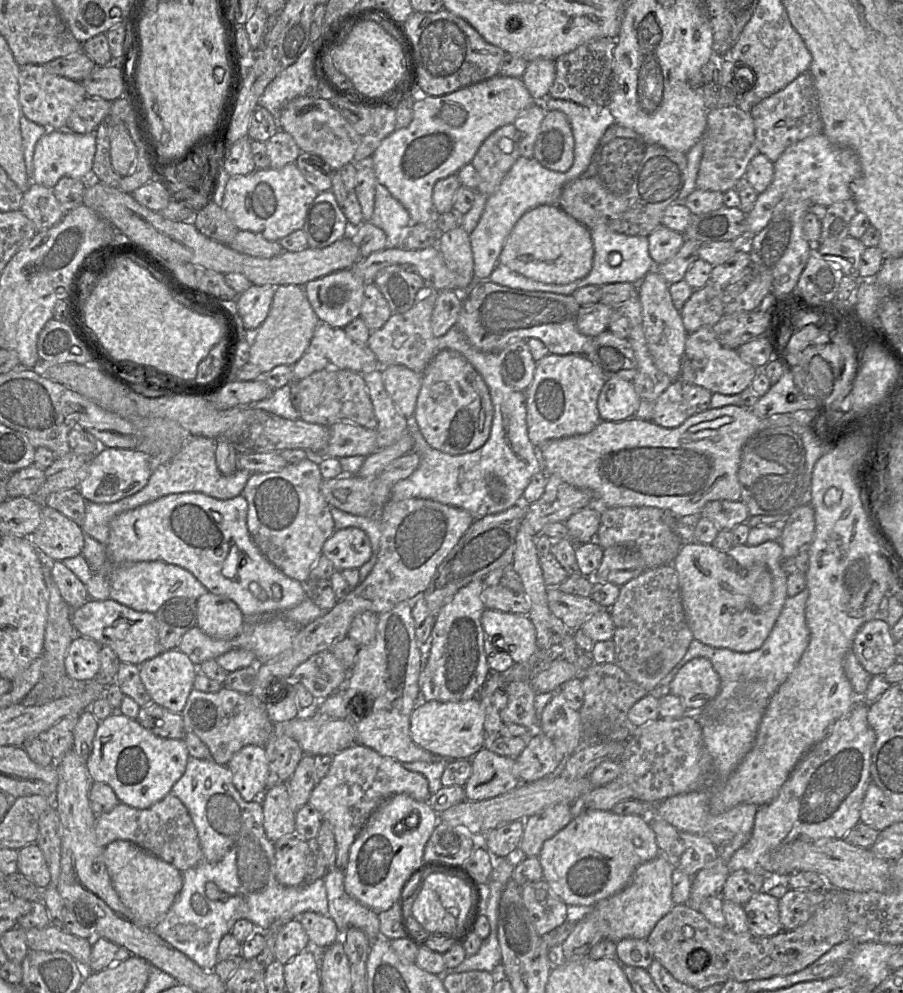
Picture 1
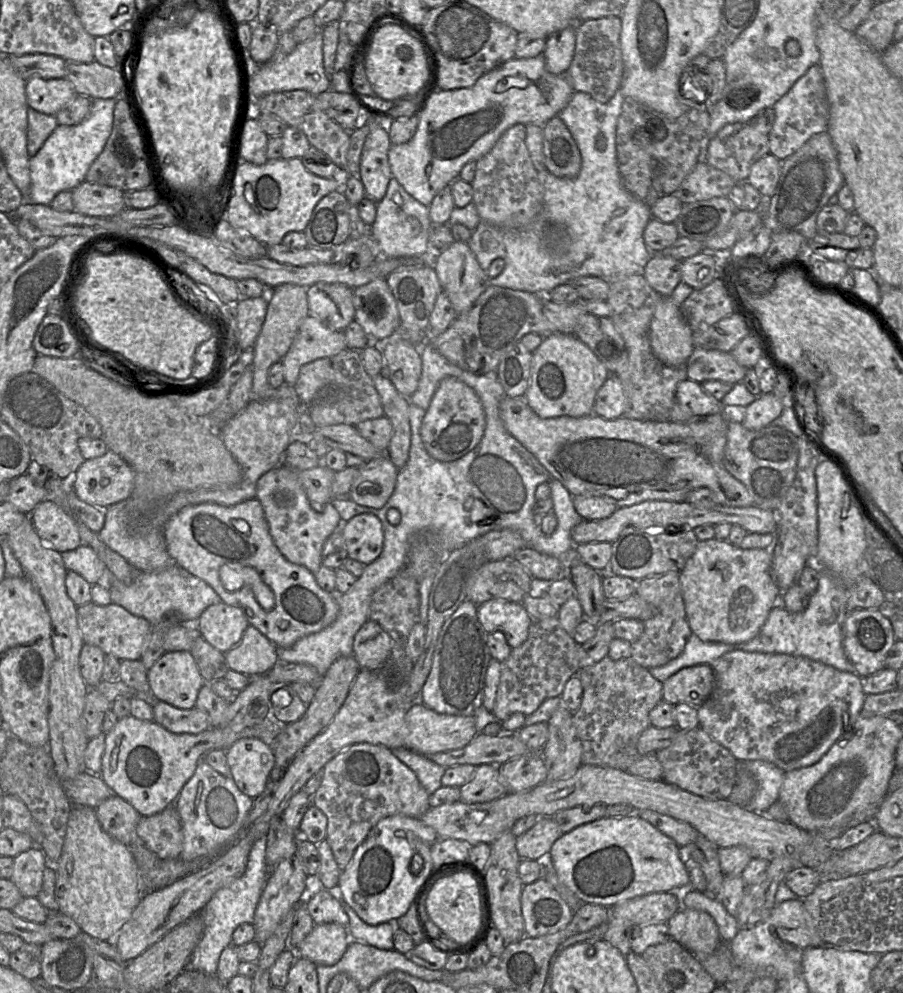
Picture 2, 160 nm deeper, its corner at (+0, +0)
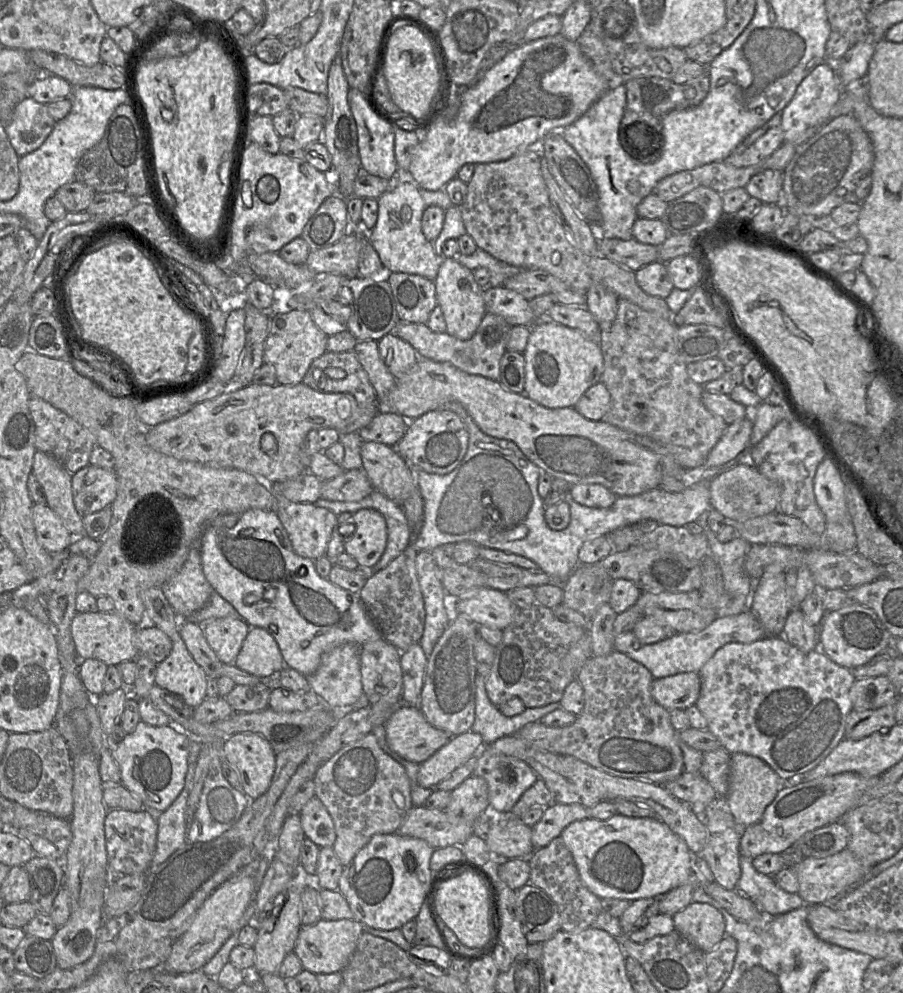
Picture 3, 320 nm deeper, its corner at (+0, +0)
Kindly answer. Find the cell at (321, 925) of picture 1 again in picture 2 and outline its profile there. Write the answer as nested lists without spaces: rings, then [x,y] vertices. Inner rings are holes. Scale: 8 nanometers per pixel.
[[[314,888],[309,891],[303,903],[315,923],[338,923],[344,927],[349,925],[349,917],[346,914],[343,902],[337,891],[328,891],[323,888]]]

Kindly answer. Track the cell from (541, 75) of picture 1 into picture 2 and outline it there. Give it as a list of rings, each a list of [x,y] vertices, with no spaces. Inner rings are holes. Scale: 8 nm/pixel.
[[[576,25],[555,32],[546,39],[542,55],[548,72],[564,74],[569,68],[575,50]]]

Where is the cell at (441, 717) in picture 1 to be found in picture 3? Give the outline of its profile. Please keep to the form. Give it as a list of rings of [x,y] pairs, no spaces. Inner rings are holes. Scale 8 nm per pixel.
[[[400,704],[384,725],[389,747],[417,764],[429,759],[454,736],[432,726],[419,707]]]

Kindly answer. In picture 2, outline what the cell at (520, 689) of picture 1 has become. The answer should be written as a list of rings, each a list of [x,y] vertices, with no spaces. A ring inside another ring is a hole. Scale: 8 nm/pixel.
[[[558,616],[533,621],[526,641],[511,649],[509,657],[502,663],[492,711],[499,721],[502,722],[517,712],[529,716],[546,699],[561,696],[567,681],[580,671],[579,646],[581,645],[561,627]]]

